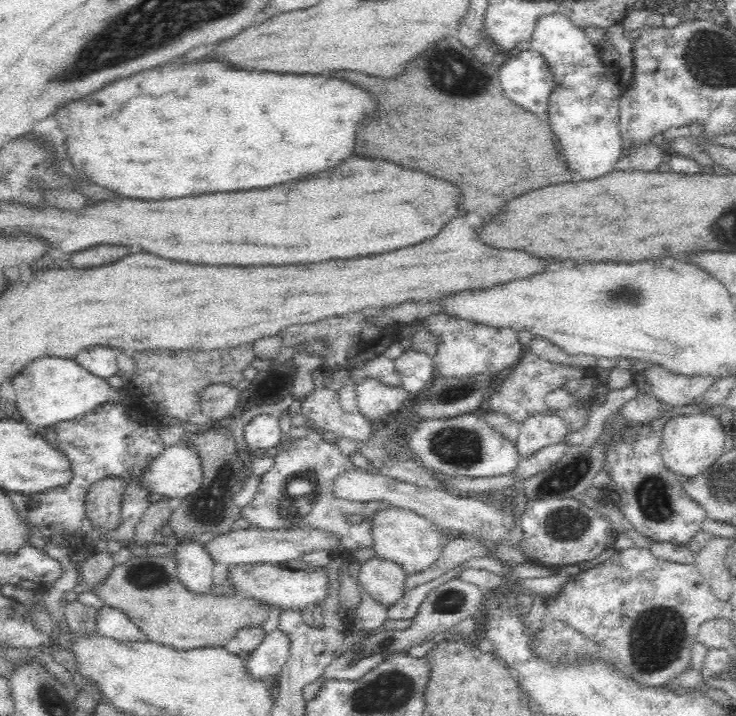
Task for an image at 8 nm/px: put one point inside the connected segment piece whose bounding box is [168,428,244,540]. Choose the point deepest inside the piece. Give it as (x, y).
(211, 511)

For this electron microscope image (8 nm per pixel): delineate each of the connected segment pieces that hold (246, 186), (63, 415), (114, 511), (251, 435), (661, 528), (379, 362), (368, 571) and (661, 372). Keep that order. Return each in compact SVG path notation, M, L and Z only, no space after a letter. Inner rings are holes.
M192 58L192 60L182 60L180 64L152 68L128 78L118 78L112 84L92 92L92 98L86 94L80 100L58 106L52 116L58 122L58 130L62 130L66 136L62 138L66 146L62 150L66 150L70 166L78 174L88 176L94 184L102 188L122 194L122 198L162 200L162 198L182 198L182 196L194 196L206 192L236 192L236 190L250 190L250 188L268 188L280 182L316 174L316 170L326 170L328 166L336 166L336 162L342 162L344 158L348 158L348 154L352 154L356 122L364 118L368 110L372 110L372 98L368 98L368 92L336 78L326 78L322 74L276 74L276 72L258 72L258 70L238 70L226 64L226 60L222 58L220 60Z
M40 358L32 364L28 364L16 378L12 378L12 386L16 390L18 410L20 416L30 424L32 428L36 426L46 426L52 428L58 422L68 422L74 418L80 418L88 412L92 412L98 406L112 404L112 406L130 406L130 400L134 396L132 388L112 388L106 378L96 378L92 372L76 364L76 360L68 358ZM130 392L130 394L124 394Z
M116 478L96 482L86 496L86 518L96 530L118 530L122 526L122 500L126 484Z
M260 414L260 416L252 418L246 424L244 438L246 438L248 446L254 450L258 450L258 448L270 450L274 446L282 446L284 434L280 430L280 418L270 416L270 414Z
M650 424L642 430L638 428L638 440L628 440L614 450L610 448L604 470L610 474L612 482L606 486L608 502L614 500L616 508L642 536L652 542L674 542L678 546L692 542L700 534L704 522L708 520L706 510L684 492L682 478L666 466L660 456L660 434L654 434Z
M378 356L360 368L352 368L350 378L354 380L356 388L364 380L378 380L382 386L388 386L388 388L400 388L402 386L400 376L396 372L396 362L386 358L386 356Z
M374 556L360 564L358 584L370 598L390 608L406 594L406 578L408 572L398 562Z
M650 364L650 368L644 370L644 380L646 380L646 384L642 384L642 386L650 390L652 398L656 398L664 406L676 406L678 408L678 406L692 406L694 400L700 400L718 378L712 374L696 374L696 376L686 378L684 374L672 374L670 370L666 370L662 366Z

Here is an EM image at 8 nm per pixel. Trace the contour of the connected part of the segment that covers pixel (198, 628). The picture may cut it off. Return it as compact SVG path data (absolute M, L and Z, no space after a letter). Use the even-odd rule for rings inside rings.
M130 556L128 562L118 564L110 572L106 584L92 592L106 606L126 612L126 616L140 628L144 636L150 638L150 642L176 650L214 648L236 638L240 630L256 626L262 616L262 606L256 598L242 598L216 590L188 590L188 586L184 586L184 582L178 578L176 562L172 556Z

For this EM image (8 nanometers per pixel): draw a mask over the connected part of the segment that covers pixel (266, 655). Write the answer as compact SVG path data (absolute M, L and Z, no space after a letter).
M280 628L270 632L268 638L260 644L258 650L250 654L246 662L254 676L276 678L290 656L290 636L284 634Z

